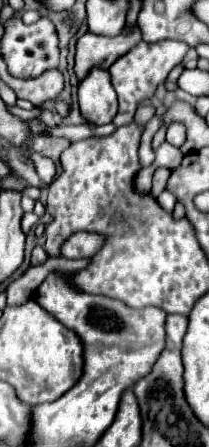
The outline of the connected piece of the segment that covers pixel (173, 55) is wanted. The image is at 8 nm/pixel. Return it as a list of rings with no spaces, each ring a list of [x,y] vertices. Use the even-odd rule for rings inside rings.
[[[140,41],[134,49],[130,49],[126,55],[122,55],[108,69],[110,79],[112,79],[112,87],[118,93],[118,101],[120,101],[120,109],[118,109],[118,115],[114,117],[114,125],[122,127],[122,125],[132,123],[134,113],[138,109],[138,103],[142,103],[144,99],[154,95],[156,87],[166,81],[172,67],[178,65],[184,59],[188,49],[190,47],[186,43],[180,43],[180,41],[160,41],[160,43],[144,43],[144,41]]]

